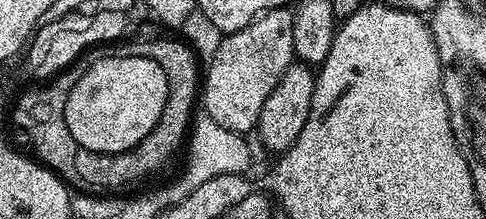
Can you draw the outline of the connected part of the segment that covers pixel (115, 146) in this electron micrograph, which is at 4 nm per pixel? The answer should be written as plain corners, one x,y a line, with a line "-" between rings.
148,55
100,56
86,68
66,100
66,128
70,128
79,149
103,154
126,152
152,135
167,99
166,72

